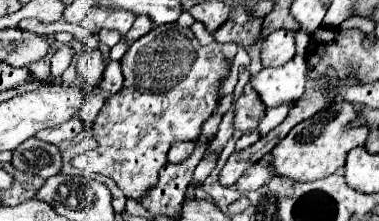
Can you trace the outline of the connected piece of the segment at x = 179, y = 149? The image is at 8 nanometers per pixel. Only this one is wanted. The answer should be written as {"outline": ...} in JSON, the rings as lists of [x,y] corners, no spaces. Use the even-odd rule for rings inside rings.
{"outline":[[[182,142],[182,144],[174,144],[174,148],[170,148],[168,152],[168,162],[172,164],[178,164],[182,160],[186,160],[194,150],[194,144],[192,142]]]}

